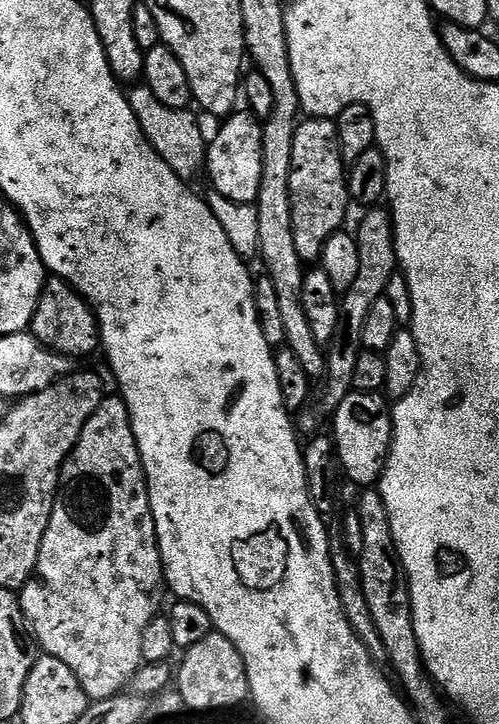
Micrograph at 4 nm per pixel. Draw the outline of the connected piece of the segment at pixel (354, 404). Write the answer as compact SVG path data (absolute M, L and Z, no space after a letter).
M352 390L342 398L334 413L336 459L343 475L345 472L354 483L364 484L360 486L372 486L379 481L392 445L392 413L380 398L371 392Z

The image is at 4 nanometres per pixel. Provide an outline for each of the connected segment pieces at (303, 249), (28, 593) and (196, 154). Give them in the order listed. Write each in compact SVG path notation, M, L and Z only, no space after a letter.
M304 118L296 125L294 134L294 158L290 178L290 198L292 199L292 225L294 226L294 246L298 246L300 259L305 262L319 261L326 242L335 232L345 227L350 199L346 179L346 161L340 155L340 139L336 121L332 118Z
M112 394L101 400L99 406L94 410L94 414L90 414L86 426L82 426L82 434L74 446L74 450L60 468L60 485L56 487L56 501L52 507L50 522L46 526L46 534L42 538L42 546L36 563L36 574L18 592L20 609L24 612L24 621L28 623L32 639L47 655L58 658L58 662L66 662L66 666L70 666L70 670L74 670L74 678L78 678L78 682L82 682L82 690L86 690L89 701L105 700L121 695L131 685L132 679L136 677L136 671L144 663L142 634L145 633L146 626L150 626L150 622L161 611L160 591L163 593L165 588L164 567L160 561L156 527L150 510L148 480L144 477L138 442L134 438L128 407L124 405L119 395Z
M146 86L133 87L127 93L127 97L138 118L138 126L142 126L142 135L150 142L150 146L154 146L156 153L167 162L170 170L174 170L174 174L181 176L185 182L191 181L191 176L196 176L199 172L201 175L206 164L206 135L204 136L199 122L196 121L197 113L188 108L162 106L162 102L154 98L154 90Z

